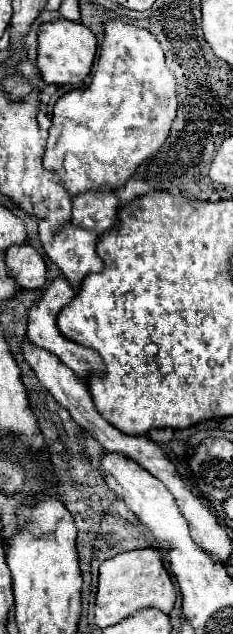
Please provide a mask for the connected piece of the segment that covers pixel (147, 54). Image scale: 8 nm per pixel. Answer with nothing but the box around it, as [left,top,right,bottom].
[44,21,176,197]

